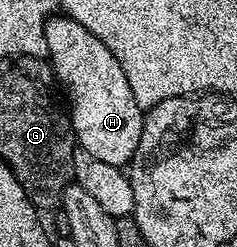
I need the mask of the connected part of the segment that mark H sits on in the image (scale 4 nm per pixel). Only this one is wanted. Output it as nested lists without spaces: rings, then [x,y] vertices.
[[[52,16],[44,26],[46,32],[47,57],[50,59],[52,72],[57,83],[68,93],[66,106],[70,111],[72,131],[81,151],[84,150],[93,158],[93,163],[101,166],[127,167],[131,163],[134,152],[138,148],[138,136],[142,136],[142,124],[145,111],[134,100],[134,92],[130,92],[130,83],[126,80],[126,72],[122,72],[122,64],[114,60],[114,52],[94,36],[82,24],[78,24],[67,16]]]

